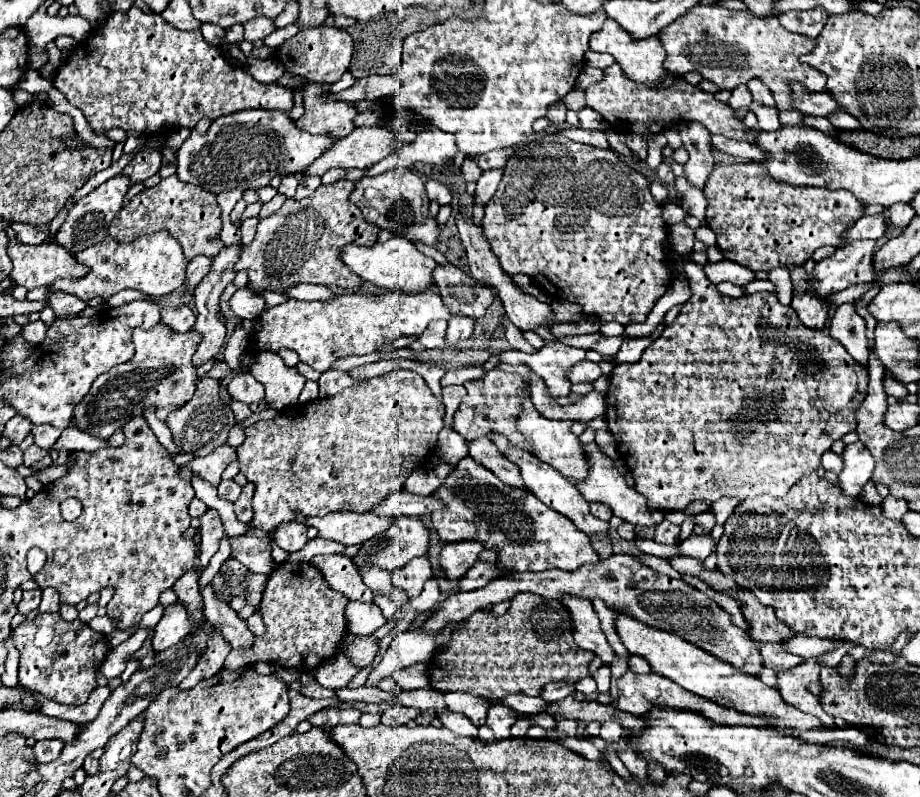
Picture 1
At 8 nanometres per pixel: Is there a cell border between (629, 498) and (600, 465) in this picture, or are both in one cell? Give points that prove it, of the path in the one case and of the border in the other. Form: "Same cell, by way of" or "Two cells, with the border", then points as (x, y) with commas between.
Same cell, by way of (611, 483)

